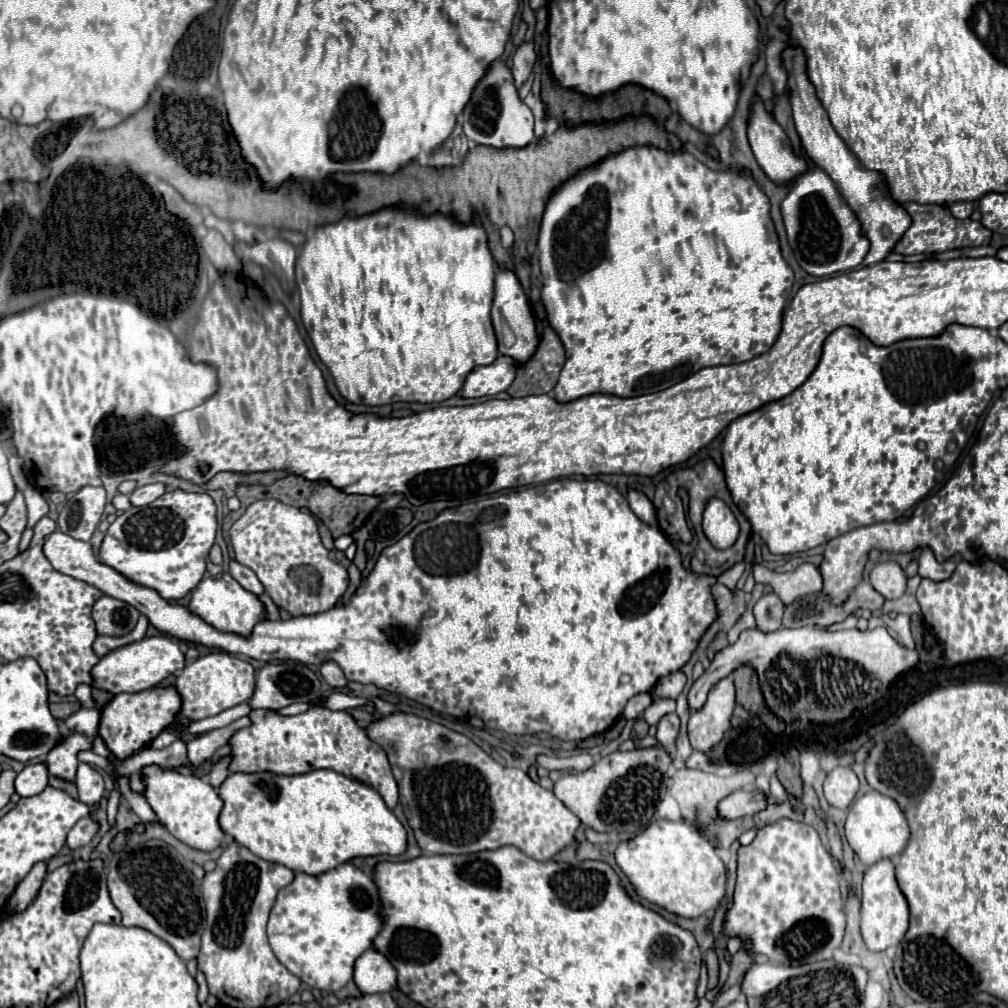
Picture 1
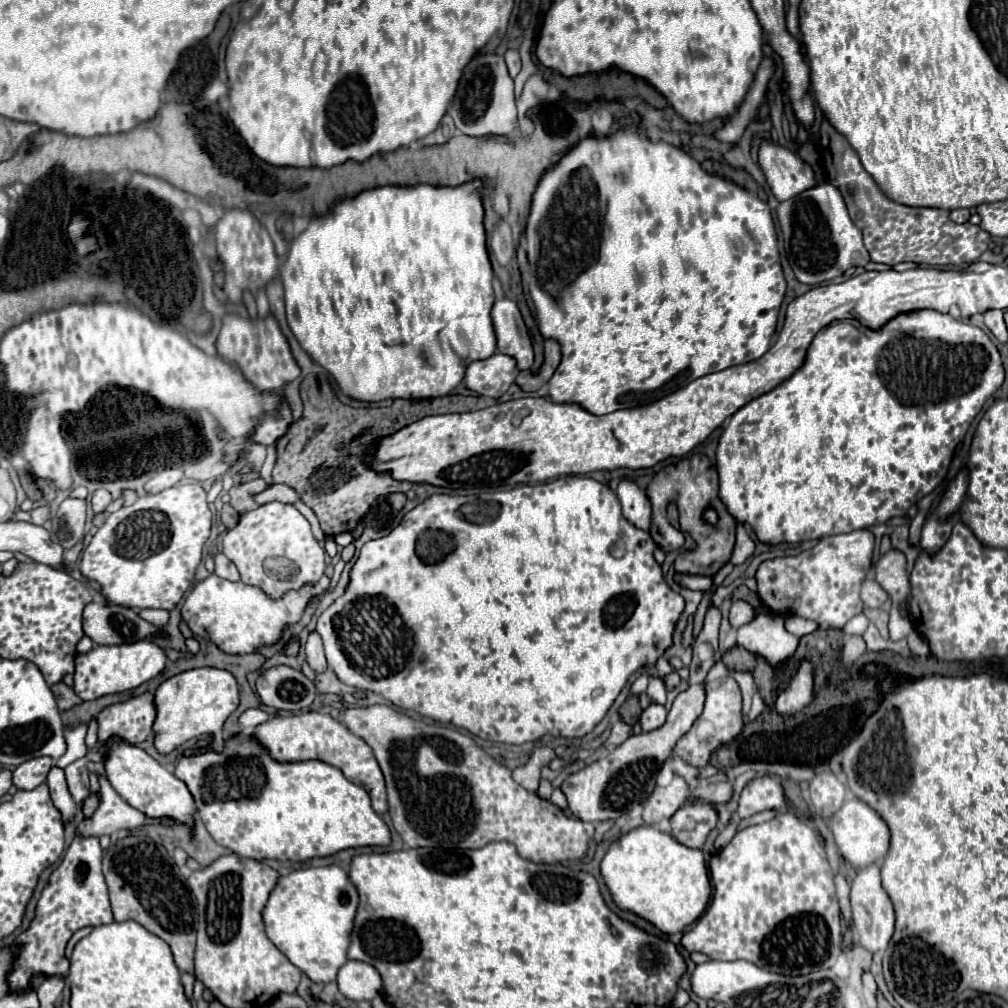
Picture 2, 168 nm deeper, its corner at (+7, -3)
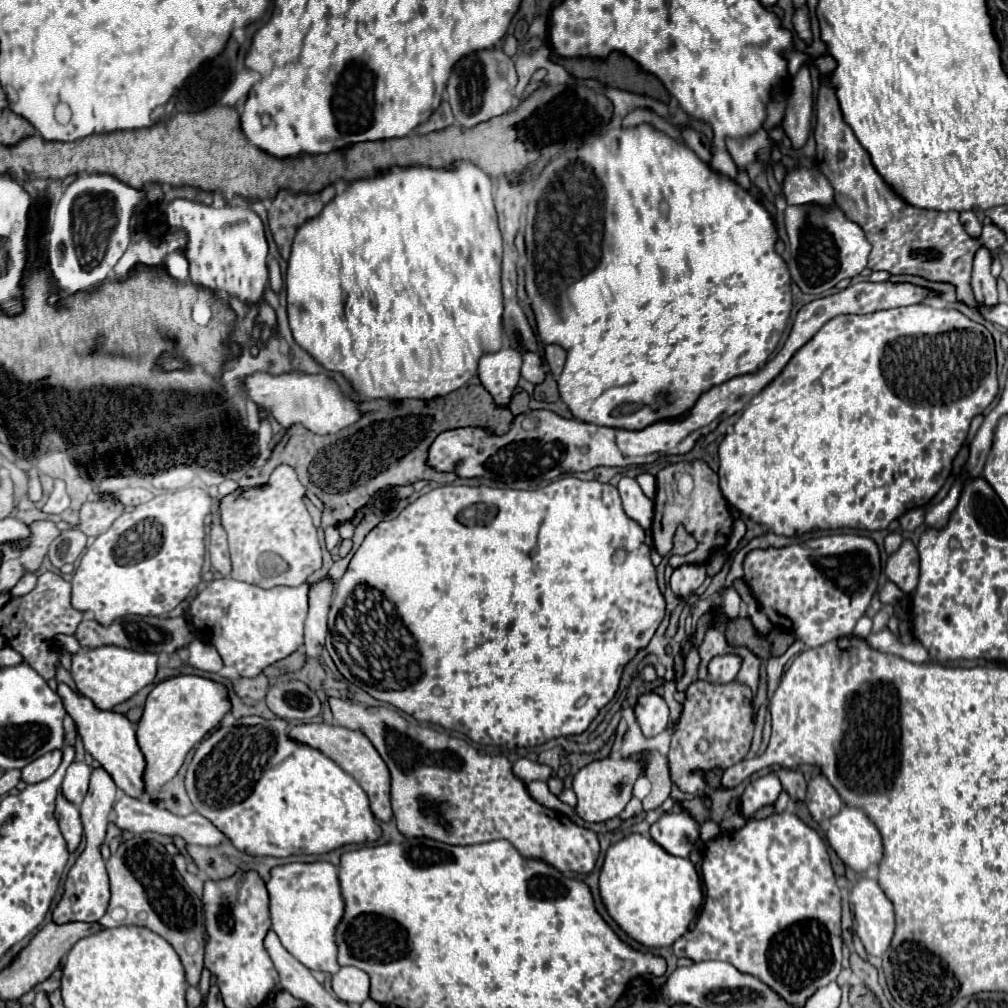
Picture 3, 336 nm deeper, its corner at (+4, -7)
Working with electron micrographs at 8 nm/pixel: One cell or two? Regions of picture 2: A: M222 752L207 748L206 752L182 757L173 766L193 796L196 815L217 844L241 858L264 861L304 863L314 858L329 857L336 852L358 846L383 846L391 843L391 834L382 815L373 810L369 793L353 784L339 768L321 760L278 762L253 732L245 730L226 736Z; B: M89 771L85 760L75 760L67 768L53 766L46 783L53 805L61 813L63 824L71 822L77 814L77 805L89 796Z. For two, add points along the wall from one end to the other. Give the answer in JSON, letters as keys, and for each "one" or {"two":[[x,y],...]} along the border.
{"A":"one","B":{"two":[[64,770],[64,780],[67,789],[77,804]]}}

